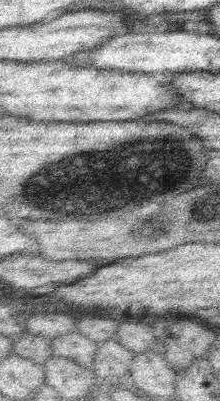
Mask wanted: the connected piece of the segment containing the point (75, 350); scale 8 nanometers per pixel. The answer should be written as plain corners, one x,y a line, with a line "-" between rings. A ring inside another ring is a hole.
79,329
55,336
51,341
53,356
67,357
85,368
94,368
94,353
98,344

